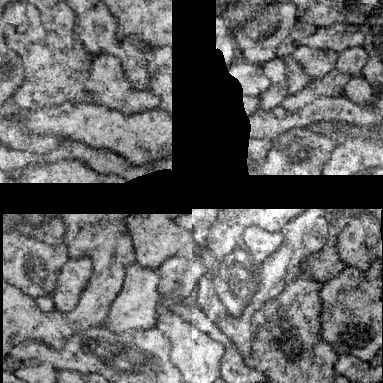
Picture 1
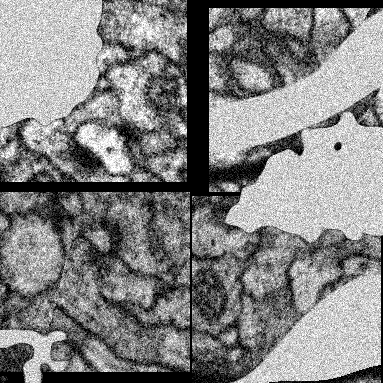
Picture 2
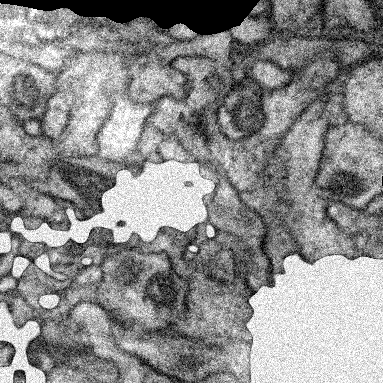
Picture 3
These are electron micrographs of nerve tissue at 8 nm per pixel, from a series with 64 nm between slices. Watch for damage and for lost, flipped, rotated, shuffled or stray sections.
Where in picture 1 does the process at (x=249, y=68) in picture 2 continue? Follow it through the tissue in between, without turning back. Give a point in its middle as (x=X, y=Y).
(x=261, y=243)

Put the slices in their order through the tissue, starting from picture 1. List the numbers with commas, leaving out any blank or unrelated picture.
1, 3, 2

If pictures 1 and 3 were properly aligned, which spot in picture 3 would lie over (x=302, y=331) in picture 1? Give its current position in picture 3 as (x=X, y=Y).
(x=299, y=172)

